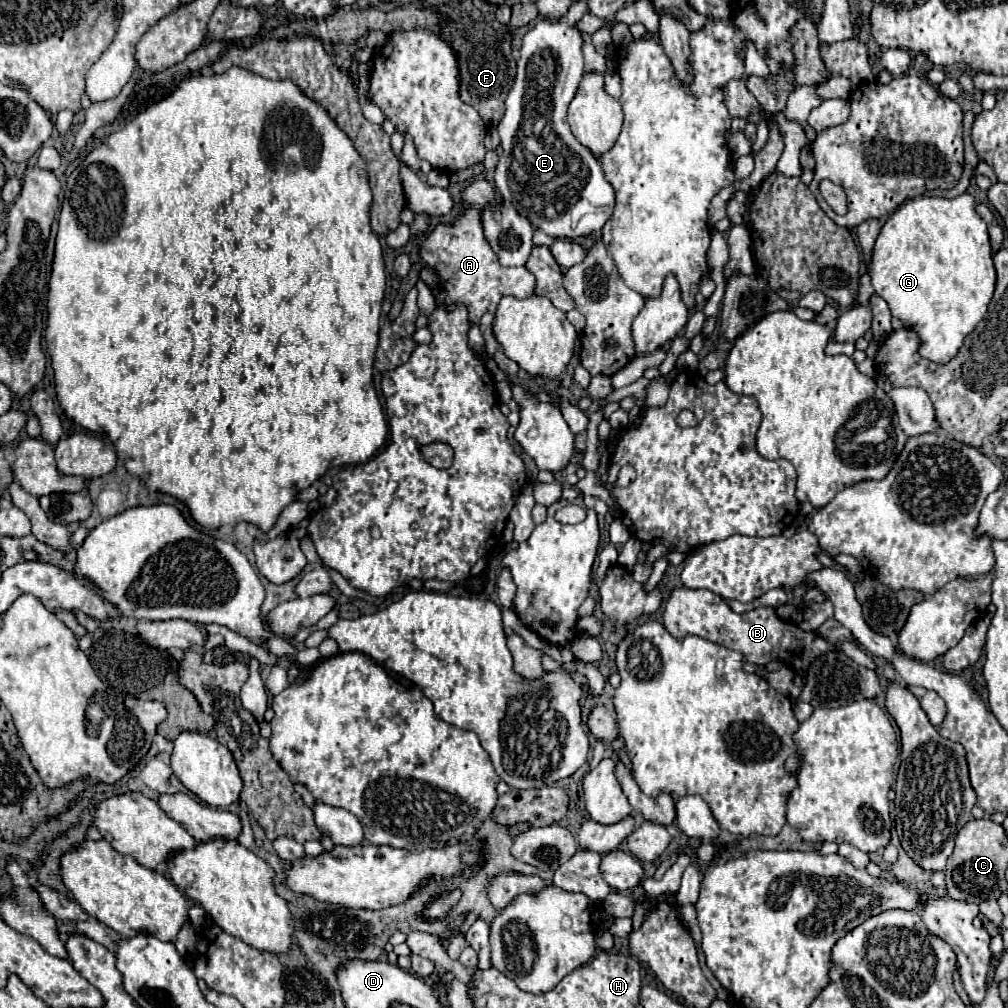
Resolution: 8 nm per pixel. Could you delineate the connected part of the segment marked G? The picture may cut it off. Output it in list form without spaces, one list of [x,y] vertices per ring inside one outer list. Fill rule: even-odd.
[[[963,193],[953,199],[915,197],[905,201],[879,231],[869,275],[875,293],[887,301],[891,315],[899,317],[905,327],[919,333],[919,353],[935,363],[947,363],[953,359],[963,345],[965,335],[969,335],[987,313],[995,289],[989,233],[985,221],[975,211],[975,199],[969,193]]]

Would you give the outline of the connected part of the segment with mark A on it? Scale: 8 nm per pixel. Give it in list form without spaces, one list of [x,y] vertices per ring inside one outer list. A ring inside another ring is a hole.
[[[485,179],[475,181],[463,191],[465,213],[453,225],[437,225],[421,243],[423,261],[437,271],[441,287],[447,291],[447,303],[465,303],[471,323],[477,323],[483,313],[495,313],[499,299],[505,295],[525,299],[533,295],[535,277],[525,267],[503,267],[483,237],[479,211],[499,199],[493,185]]]

